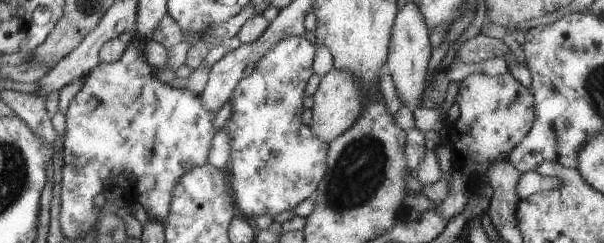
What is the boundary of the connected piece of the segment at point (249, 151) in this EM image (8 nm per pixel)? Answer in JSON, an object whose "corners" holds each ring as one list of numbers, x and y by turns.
{"corners":[[287,35,277,41,269,51,261,55,261,59,253,66,253,71,242,77,231,91,228,100,231,103,231,114,224,127,229,133,229,157,225,171,228,177,229,189,232,193,234,207,237,213,250,222,261,215,274,216,286,209,293,209,297,203,312,195,326,172,326,151,328,143,323,143,319,137,311,133,309,126,301,123,303,97,306,95,307,80,312,76,312,61,315,55,315,44,304,36]]}

